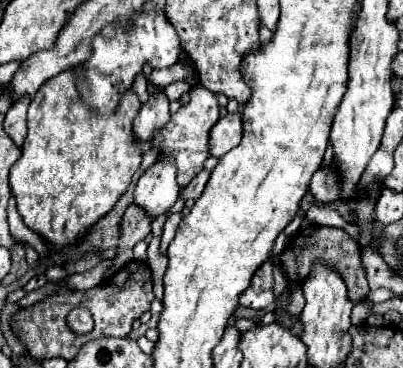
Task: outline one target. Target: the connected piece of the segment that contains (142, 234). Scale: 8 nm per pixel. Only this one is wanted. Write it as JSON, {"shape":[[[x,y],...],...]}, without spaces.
{"shape":[[[131,205],[127,211],[125,211],[125,215],[123,215],[123,223],[121,223],[121,241],[119,241],[119,253],[117,253],[117,257],[115,257],[115,265],[113,265],[113,271],[111,271],[111,275],[115,273],[115,271],[119,271],[121,269],[121,265],[123,263],[127,263],[127,261],[131,261],[133,259],[133,245],[137,243],[137,241],[141,241],[141,239],[145,239],[147,235],[151,235],[151,221],[153,221],[153,217],[143,209],[143,207],[139,207],[139,205]]]}

